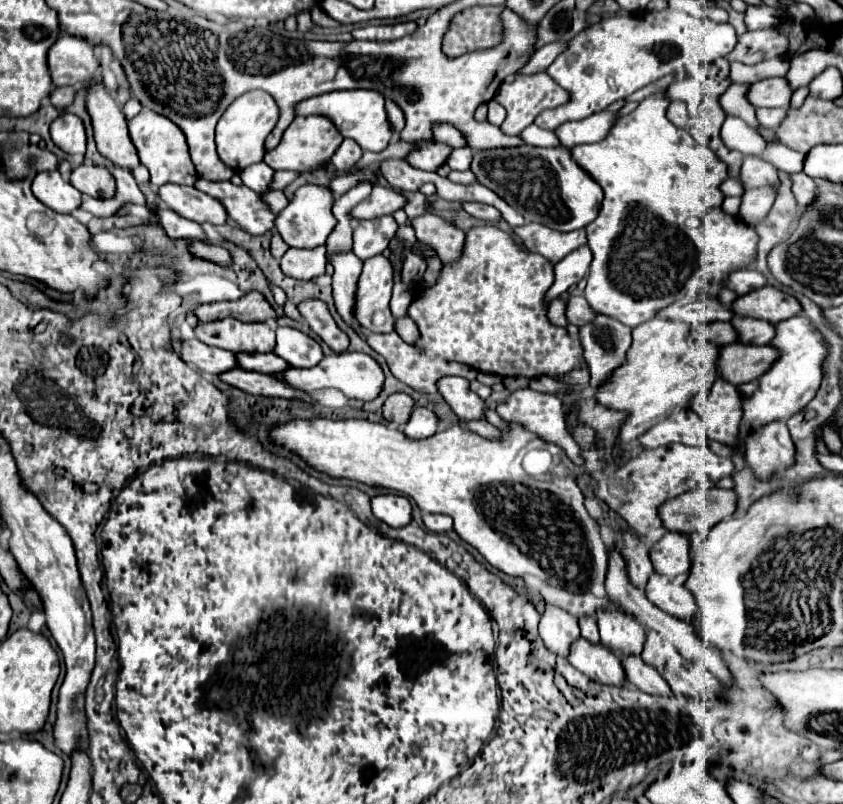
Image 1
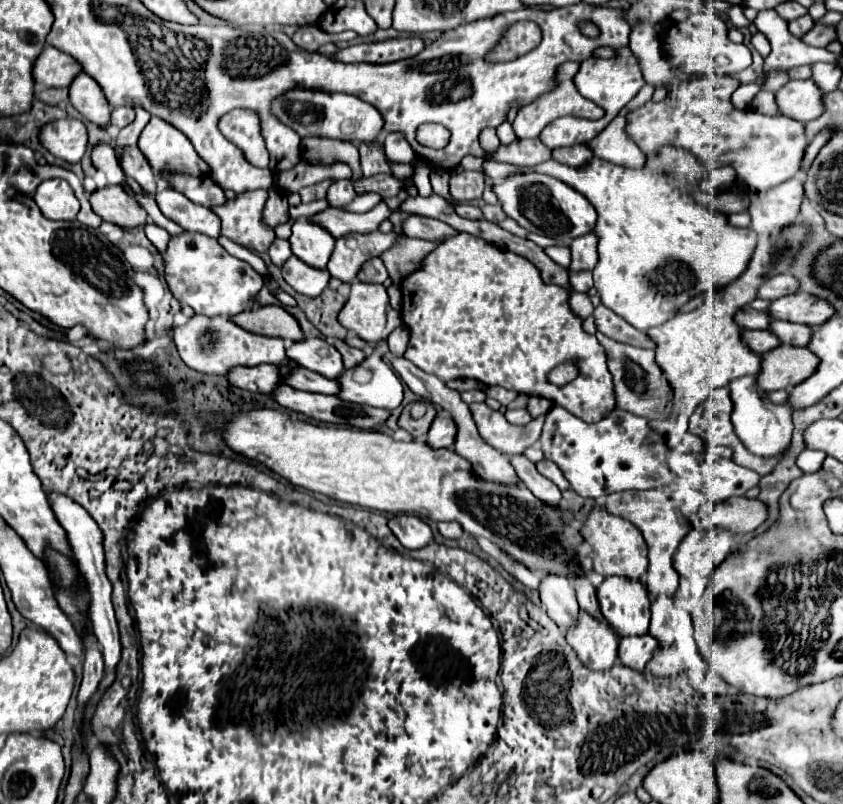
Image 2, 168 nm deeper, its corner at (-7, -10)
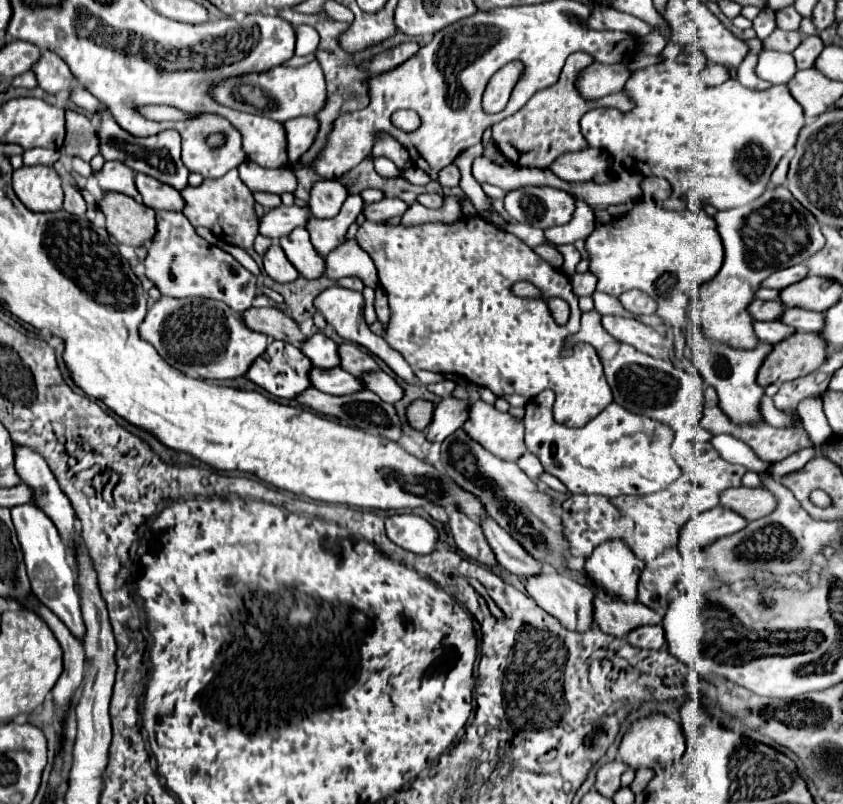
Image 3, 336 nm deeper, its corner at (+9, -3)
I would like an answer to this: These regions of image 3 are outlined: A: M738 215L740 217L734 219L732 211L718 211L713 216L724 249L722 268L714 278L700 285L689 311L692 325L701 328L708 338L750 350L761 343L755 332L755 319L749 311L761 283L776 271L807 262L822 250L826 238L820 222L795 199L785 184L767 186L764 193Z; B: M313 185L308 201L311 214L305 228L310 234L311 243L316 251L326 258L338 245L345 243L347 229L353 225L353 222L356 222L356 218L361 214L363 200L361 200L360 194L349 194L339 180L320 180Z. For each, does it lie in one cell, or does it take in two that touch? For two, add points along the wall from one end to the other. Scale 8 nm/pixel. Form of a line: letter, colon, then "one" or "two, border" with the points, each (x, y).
A: one
B: two, border (348, 193), (334, 216), (320, 218), (310, 214)

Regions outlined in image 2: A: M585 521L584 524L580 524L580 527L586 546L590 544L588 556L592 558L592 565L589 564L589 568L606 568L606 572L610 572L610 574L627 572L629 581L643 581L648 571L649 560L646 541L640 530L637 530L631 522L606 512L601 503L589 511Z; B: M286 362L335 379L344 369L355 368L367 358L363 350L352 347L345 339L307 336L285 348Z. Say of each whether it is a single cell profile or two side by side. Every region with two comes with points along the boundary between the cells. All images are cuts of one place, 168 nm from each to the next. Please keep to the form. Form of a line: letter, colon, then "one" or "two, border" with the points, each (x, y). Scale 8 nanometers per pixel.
A: one
B: two, border (330, 340), (329, 342), (340, 354), (342, 365), (345, 368)

